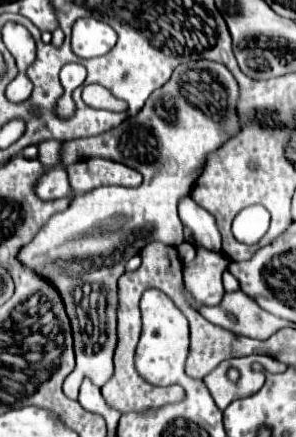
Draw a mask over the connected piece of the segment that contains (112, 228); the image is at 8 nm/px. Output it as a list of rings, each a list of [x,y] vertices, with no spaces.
[[[203,59],[181,63],[173,71],[171,79],[149,95],[145,107],[137,113],[135,119],[127,119],[119,127],[97,137],[93,135],[73,139],[61,145],[61,165],[71,165],[79,161],[79,157],[101,155],[105,159],[129,165],[143,175],[143,183],[139,187],[105,189],[103,195],[75,195],[69,207],[51,215],[33,241],[21,247],[17,253],[17,259],[39,277],[45,275],[45,267],[57,267],[57,263],[63,263],[61,267],[67,265],[77,271],[73,277],[77,287],[99,283],[103,289],[107,289],[105,333],[101,335],[79,325],[81,341],[75,343],[75,347],[85,349],[75,349],[77,365],[63,385],[63,391],[69,399],[77,399],[83,379],[91,379],[97,387],[103,387],[111,377],[113,351],[117,345],[117,279],[125,273],[125,263],[137,255],[145,243],[151,243],[153,239],[169,245],[183,243],[177,201],[181,195],[189,195],[191,185],[203,169],[205,155],[215,151],[221,143],[239,131],[239,117],[235,107],[237,95],[237,81],[225,65]]]

